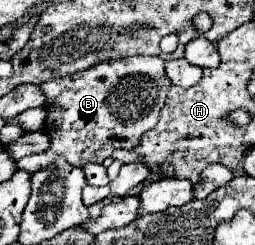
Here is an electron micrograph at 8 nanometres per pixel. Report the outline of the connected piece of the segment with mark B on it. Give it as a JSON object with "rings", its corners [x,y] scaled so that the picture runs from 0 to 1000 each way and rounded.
{"rings":[[[490,233],[490,241],[443,241],[404,249],[396,265],[373,265],[365,282],[341,282],[333,298],[286,298],[286,314],[224,314],[224,331],[184,331],[161,347],[161,371],[176,380],[176,543],[192,543],[200,592],[184,616],[122,641],[90,641],[67,657],[67,682],[137,706],[192,673],[208,673],[208,649],[247,641],[271,673],[333,682],[341,665],[404,665],[412,641],[435,641],[467,608],[522,616],[561,543],[600,527],[624,494],[624,461],[647,429],[655,371],[671,355],[671,331],[647,306],[647,249],[631,233]]]}

